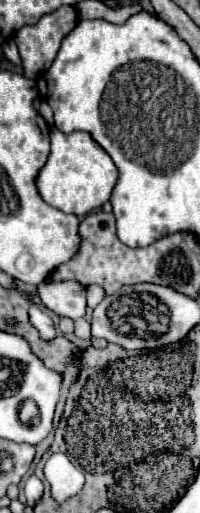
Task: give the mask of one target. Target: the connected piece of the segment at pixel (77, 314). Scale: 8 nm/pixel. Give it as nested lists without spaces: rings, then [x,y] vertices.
[[[47,279],[37,285],[37,293],[41,303],[59,317],[69,317],[75,321],[75,335],[81,339],[89,339],[89,329],[85,321],[85,293],[87,287],[81,283],[49,283]]]

